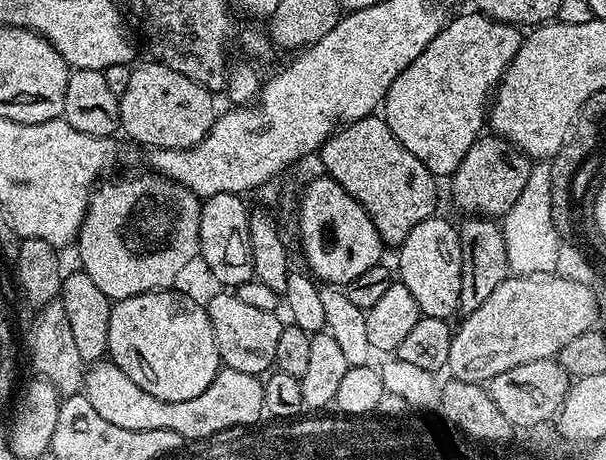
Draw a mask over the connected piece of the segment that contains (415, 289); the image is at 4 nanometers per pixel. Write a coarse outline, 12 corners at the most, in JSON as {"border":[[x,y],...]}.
{"border":[[423,220],[396,273],[426,318],[458,313],[458,227]]}

